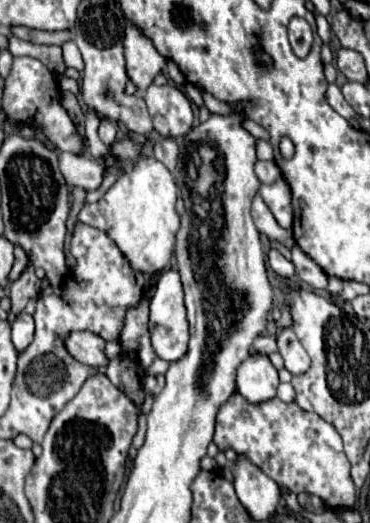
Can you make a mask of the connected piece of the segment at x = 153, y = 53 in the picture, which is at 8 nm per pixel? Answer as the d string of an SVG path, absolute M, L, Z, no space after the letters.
M127 24L123 48L125 48L125 68L129 80L139 88L139 92L147 90L153 84L153 78L165 66L165 58L131 24Z

